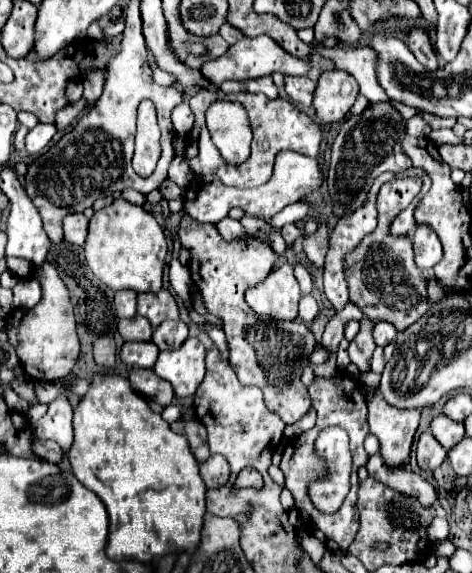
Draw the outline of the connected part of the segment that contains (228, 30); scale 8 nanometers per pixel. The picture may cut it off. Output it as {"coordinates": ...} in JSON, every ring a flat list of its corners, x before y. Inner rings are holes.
{"coordinates":[[225,23,225,25,221,25,221,31,219,31,219,35,229,43,229,45,233,45,233,41,239,41,241,37,243,37,243,33,239,31,239,29,235,29,233,25,229,25,229,23]]}

